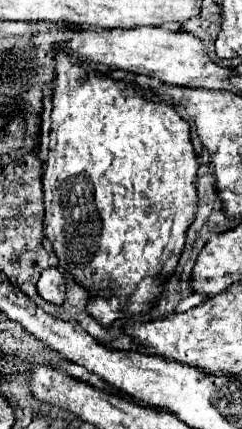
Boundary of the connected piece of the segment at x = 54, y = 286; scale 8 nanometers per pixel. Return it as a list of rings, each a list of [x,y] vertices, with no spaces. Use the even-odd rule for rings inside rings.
[[[49,267],[47,271],[43,271],[43,275],[37,283],[37,291],[39,291],[43,301],[53,303],[53,305],[63,305],[63,301],[65,301],[65,277],[63,277],[63,273],[55,267]]]

